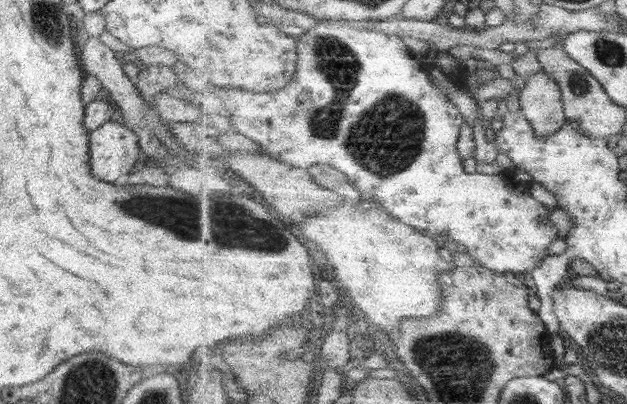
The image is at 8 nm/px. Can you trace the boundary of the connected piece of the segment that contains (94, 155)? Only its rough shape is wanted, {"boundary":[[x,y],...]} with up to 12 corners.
{"boundary":[[106,122],[88,133],[91,174],[114,184],[141,151],[132,129]]}

